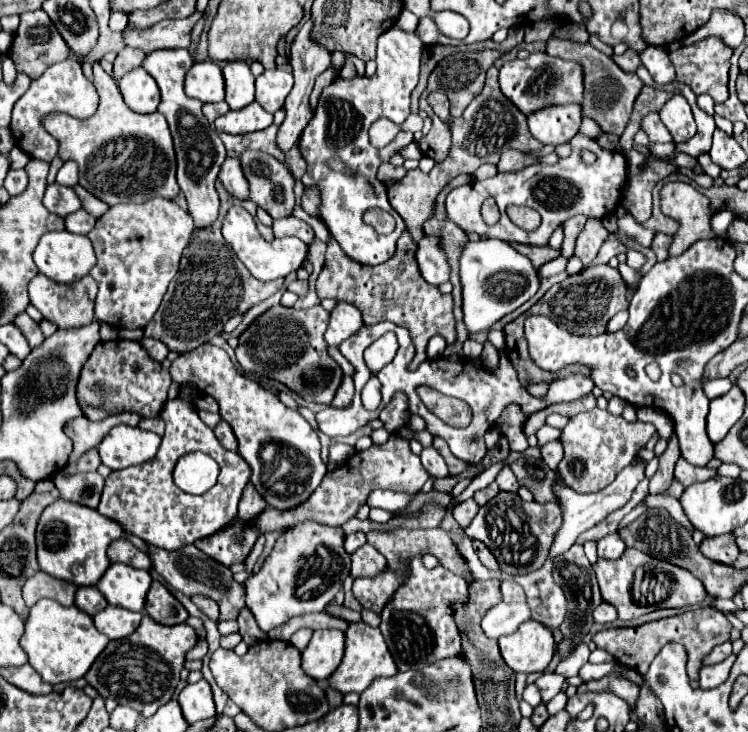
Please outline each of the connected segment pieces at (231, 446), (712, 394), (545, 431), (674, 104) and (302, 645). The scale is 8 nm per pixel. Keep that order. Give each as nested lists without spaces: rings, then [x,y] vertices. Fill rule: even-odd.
[[[224,420],[220,422],[220,426],[218,426],[218,428],[214,428],[214,434],[216,434],[218,442],[220,442],[226,450],[232,450],[232,452],[236,452],[236,450],[238,450],[238,440],[236,440],[236,436],[234,436],[232,428],[230,428]]]
[[[718,378],[718,380],[712,380],[712,382],[704,384],[704,394],[712,400],[712,398],[718,398],[718,396],[726,394],[730,388],[732,388],[730,378]]]
[[[546,424],[536,432],[536,438],[538,438],[538,444],[540,444],[540,446],[544,446],[544,444],[550,442],[550,440],[556,440],[558,436],[560,436],[560,430],[550,428],[550,426],[546,426]]]
[[[674,94],[660,110],[660,120],[674,136],[674,142],[686,142],[696,134],[696,124],[692,118],[690,104],[684,100],[684,96]]]
[[[300,628],[298,632],[294,632],[294,636],[290,638],[290,642],[292,642],[292,645],[296,647],[299,651],[303,651],[308,645],[312,634],[313,631],[311,629]]]

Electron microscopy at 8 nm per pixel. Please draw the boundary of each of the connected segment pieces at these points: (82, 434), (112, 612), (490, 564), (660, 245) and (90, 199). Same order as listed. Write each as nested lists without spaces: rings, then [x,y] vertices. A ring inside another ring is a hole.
[[[120,412],[120,414],[114,414],[114,416],[108,416],[104,420],[98,420],[98,422],[92,422],[88,418],[80,418],[80,420],[72,420],[72,424],[68,424],[66,432],[68,436],[72,436],[72,442],[74,442],[74,448],[70,452],[70,462],[68,464],[76,464],[76,460],[88,452],[90,448],[96,448],[102,438],[118,424],[128,424],[128,426],[138,426],[140,422],[140,416],[134,414],[134,412]]]
[[[106,606],[104,610],[100,610],[94,616],[94,624],[96,628],[106,634],[110,640],[118,640],[124,636],[130,636],[138,624],[142,620],[140,612],[132,612],[132,610],[124,610],[118,606]]]
[[[472,540],[472,542],[474,542],[474,550],[476,550],[480,562],[482,562],[486,568],[490,568],[490,570],[498,570],[498,562],[496,562],[496,558],[492,556],[492,552],[486,548],[486,544],[480,544],[480,540]]]
[[[656,234],[656,236],[654,236],[650,248],[654,250],[654,254],[656,254],[658,260],[666,260],[666,258],[668,258],[668,246],[670,246],[672,240],[673,236],[666,234]]]
[[[74,186],[74,192],[78,194],[78,198],[80,198],[80,202],[82,202],[82,208],[86,210],[86,212],[90,212],[92,216],[96,216],[96,218],[100,218],[106,210],[108,210],[108,206],[102,202],[102,200],[98,200],[96,196],[92,196],[88,190],[84,190],[82,186]]]

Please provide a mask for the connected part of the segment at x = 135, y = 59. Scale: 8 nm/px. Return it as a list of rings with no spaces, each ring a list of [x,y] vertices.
[[[124,48],[118,52],[116,60],[114,60],[114,78],[120,80],[126,72],[130,72],[132,68],[138,68],[144,60],[144,52],[136,50],[136,48]]]

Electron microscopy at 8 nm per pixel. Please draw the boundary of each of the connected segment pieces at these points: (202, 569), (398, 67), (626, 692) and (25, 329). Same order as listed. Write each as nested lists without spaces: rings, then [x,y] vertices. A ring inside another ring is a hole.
[[[146,544],[146,548],[148,548],[148,556],[152,560],[152,568],[160,576],[164,576],[166,582],[172,588],[184,592],[186,596],[204,594],[204,596],[216,600],[218,606],[220,606],[222,620],[234,620],[238,616],[238,610],[244,606],[244,586],[238,584],[238,582],[234,582],[232,572],[226,566],[218,564],[216,560],[212,560],[210,556],[206,556],[204,552],[200,552],[192,544],[188,544],[188,546],[184,546],[184,548],[176,550],[176,552],[168,552],[164,548],[154,548],[150,544]]]
[[[392,26],[378,40],[378,70],[374,76],[364,78],[336,78],[330,86],[322,90],[318,108],[314,118],[308,122],[304,132],[300,134],[300,150],[304,160],[308,162],[308,170],[301,178],[305,188],[318,186],[322,192],[322,222],[330,230],[330,234],[338,240],[342,250],[360,264],[382,264],[390,260],[396,252],[396,240],[406,228],[400,214],[390,206],[387,188],[376,178],[376,170],[382,162],[388,162],[390,156],[412,142],[412,132],[398,132],[398,136],[384,148],[378,150],[368,140],[368,128],[378,118],[390,118],[392,122],[404,122],[410,114],[410,94],[418,84],[420,74],[420,56],[422,56],[422,40],[416,34],[404,32],[400,26]],[[338,156],[354,176],[342,176],[342,172],[334,172],[328,166],[328,160]],[[368,208],[382,208],[396,218],[394,234],[380,236],[372,226],[362,222],[362,216]]]
[[[616,672],[604,676],[600,680],[590,680],[590,682],[582,684],[582,686],[578,686],[580,694],[586,694],[586,692],[606,692],[606,690],[616,694],[616,696],[620,696],[620,698],[624,698],[624,700],[628,700],[628,704],[632,704],[632,712],[634,712],[634,704],[636,704],[636,696],[638,696],[640,688],[634,682],[626,680],[624,676],[620,676]]]
[[[26,312],[18,314],[18,316],[14,318],[14,324],[16,324],[16,326],[22,330],[22,334],[28,338],[30,348],[36,348],[36,346],[44,340],[44,334],[40,332],[40,326],[38,326]]]

